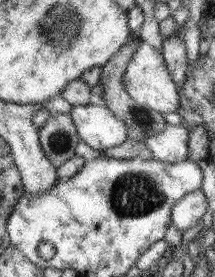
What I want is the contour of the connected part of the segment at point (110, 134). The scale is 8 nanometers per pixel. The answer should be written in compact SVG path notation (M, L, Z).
M74 105L70 110L74 130L80 142L85 142L93 149L103 150L117 147L127 140L127 127L114 113L105 106Z

